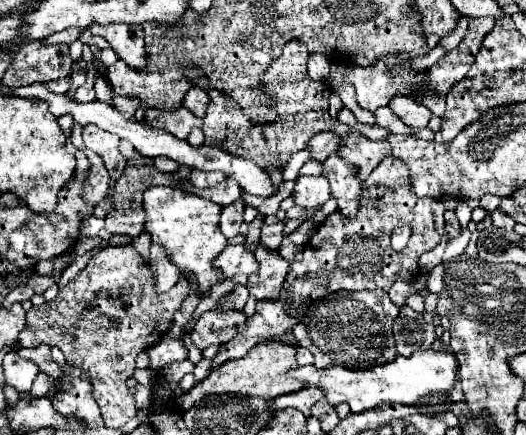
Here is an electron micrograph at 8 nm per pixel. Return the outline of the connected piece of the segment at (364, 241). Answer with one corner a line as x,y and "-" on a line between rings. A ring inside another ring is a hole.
393,155
385,157
367,179
355,217
345,217
341,211
333,211
305,243
303,259
299,263
291,263
281,289
281,295
287,295
287,303
285,299
257,301
257,313
247,319
247,327
241,331
241,335
221,347
219,355
213,359
213,369
219,367
223,361
243,357
243,353
247,353
257,343
277,339
283,333
291,331
291,327
303,317
309,305
321,297
327,297
329,293
341,289
387,291
395,281
413,281
419,275
419,257
437,247
441,241
441,235
435,229
431,203
433,199
415,195
405,161
399,161
-
379,219
383,219
381,227
377,225
-
387,219
391,219
389,227
-
395,219
411,225
413,229
409,245
399,253
389,247
389,229
395,227

